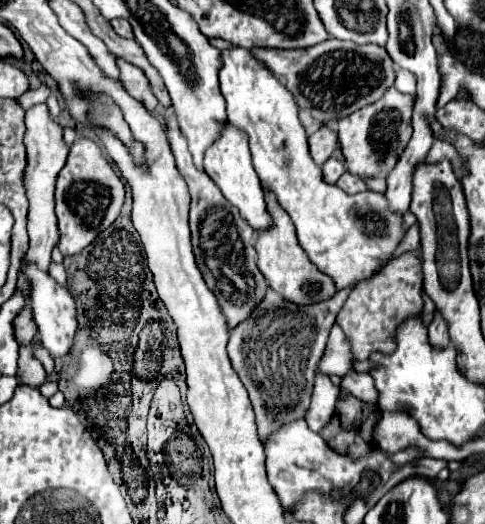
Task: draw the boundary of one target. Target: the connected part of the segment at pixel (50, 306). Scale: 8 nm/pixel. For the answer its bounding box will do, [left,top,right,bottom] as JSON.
[21,257,77,359]

